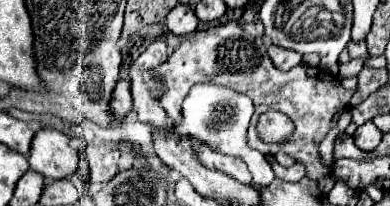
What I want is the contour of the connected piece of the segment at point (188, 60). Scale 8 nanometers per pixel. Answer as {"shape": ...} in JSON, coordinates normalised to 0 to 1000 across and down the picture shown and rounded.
{"shape":[[[587,102],[582,121],[556,121],[556,131],[541,131],[541,141],[526,141],[526,150],[505,150],[495,160],[490,189],[469,199],[459,218],[459,238],[449,238],[438,257],[438,277],[408,325],[408,345],[397,345],[403,383],[413,403],[423,403],[428,442],[423,461],[413,471],[413,510],[423,519],[428,558],[449,587],[449,607],[459,607],[459,519],[469,500],[469,481],[479,471],[479,442],[500,413],[500,403],[582,403],[587,422],[603,422],[603,442],[623,442],[628,461],[638,461],[649,490],[654,490],[654,597],[664,578],[669,549],[679,539],[721,539],[731,549],[751,607],[756,607],[756,636],[751,655],[731,684],[731,694],[679,694],[659,636],[638,626],[638,704],[659,733],[731,733],[731,743],[746,743],[746,762],[762,772],[762,791],[777,791],[787,811],[787,859],[818,879],[828,859],[844,850],[844,811],[828,811],[828,791],[818,782],[818,743],[813,743],[813,714],[818,694],[833,675],[838,636],[864,597],[869,558],[879,549],[879,529],[895,529],[895,481],[910,442],[890,442],[874,393],[864,374],[854,374],[844,345],[823,345],[823,325],[792,325],[792,316],[762,316],[751,325],[746,345],[736,354],[715,354],[695,286],[685,286],[685,238],[679,238],[679,209],[669,180],[644,180],[638,160],[628,160],[608,102]]]}

